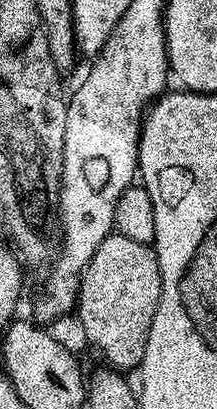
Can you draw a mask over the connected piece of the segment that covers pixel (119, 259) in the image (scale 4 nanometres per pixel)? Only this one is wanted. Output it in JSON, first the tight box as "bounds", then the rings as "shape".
{"bounds":[76,233,161,373],"shape":[[[111,233],[96,249],[92,261],[88,261],[78,290],[76,316],[82,322],[87,341],[111,363],[107,363],[111,368],[126,373],[129,367],[141,364],[161,292],[158,255],[149,243]]]}

